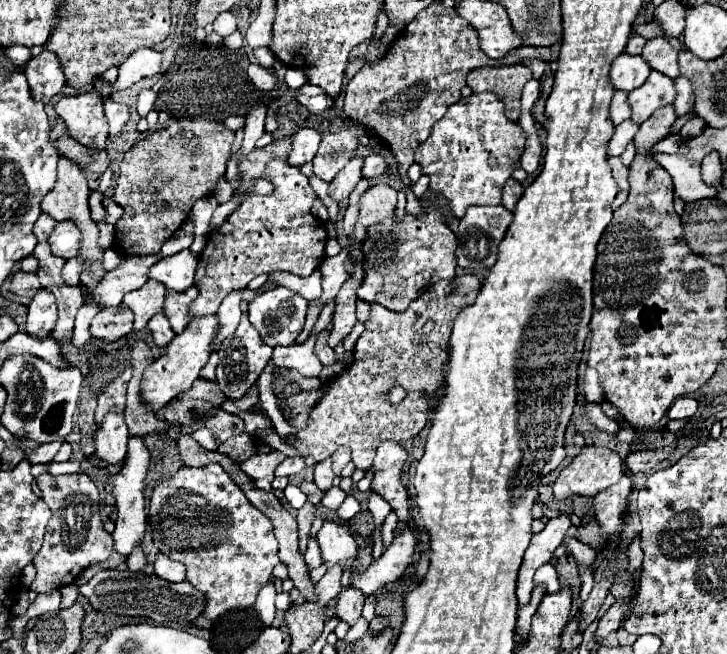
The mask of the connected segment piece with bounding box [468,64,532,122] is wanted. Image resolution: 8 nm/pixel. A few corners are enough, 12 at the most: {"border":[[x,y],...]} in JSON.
{"border":[[528,66],[478,68],[468,72],[474,92],[502,96],[510,118],[518,122]]}

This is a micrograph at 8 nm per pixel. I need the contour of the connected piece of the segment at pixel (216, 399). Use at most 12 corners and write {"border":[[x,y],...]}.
{"border":[[198,378],[156,418],[190,424],[196,412],[220,406],[216,382]]}

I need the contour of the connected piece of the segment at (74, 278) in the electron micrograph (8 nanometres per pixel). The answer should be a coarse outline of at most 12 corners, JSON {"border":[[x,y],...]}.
{"border":[[86,258],[66,260],[62,278],[68,286],[80,286],[80,274]]}

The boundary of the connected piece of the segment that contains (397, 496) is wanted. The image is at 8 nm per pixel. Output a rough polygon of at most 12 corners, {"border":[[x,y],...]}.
{"border":[[382,442],[374,458],[372,492],[402,522],[410,504],[400,472],[408,454]]}

